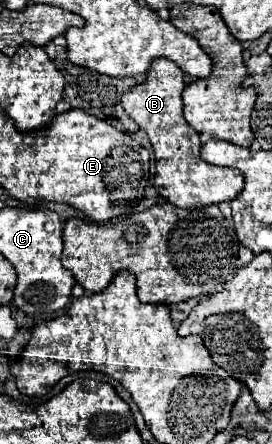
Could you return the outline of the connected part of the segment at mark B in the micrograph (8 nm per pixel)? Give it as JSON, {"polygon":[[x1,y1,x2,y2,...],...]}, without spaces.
{"polygon":[[155,59,145,79,135,87,131,87,121,97,121,105,127,111,127,115,141,129,145,129,151,139,157,161,155,189,163,199,181,209,195,209,195,207,219,205,221,201,233,201,243,189,243,173,239,169,215,167,201,159,199,135,183,119,183,105,181,105,183,89,185,89,183,71,173,61]]}

